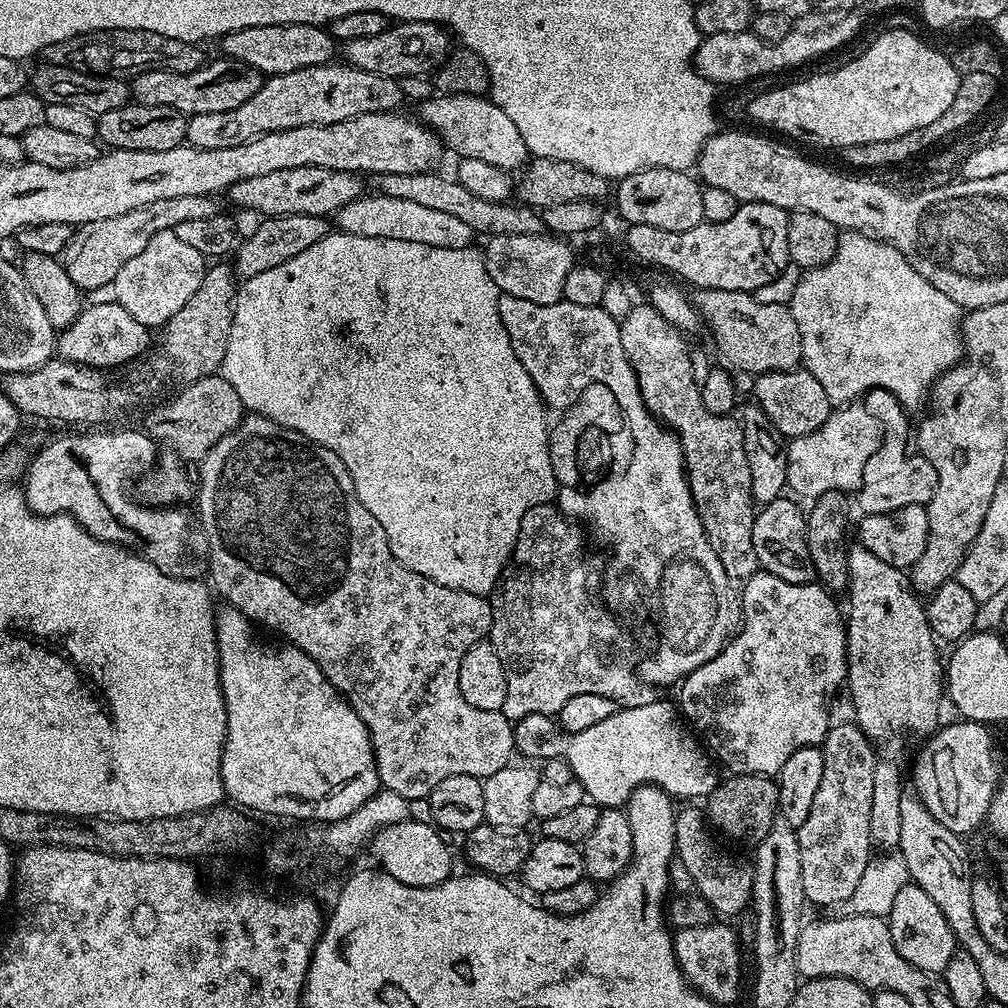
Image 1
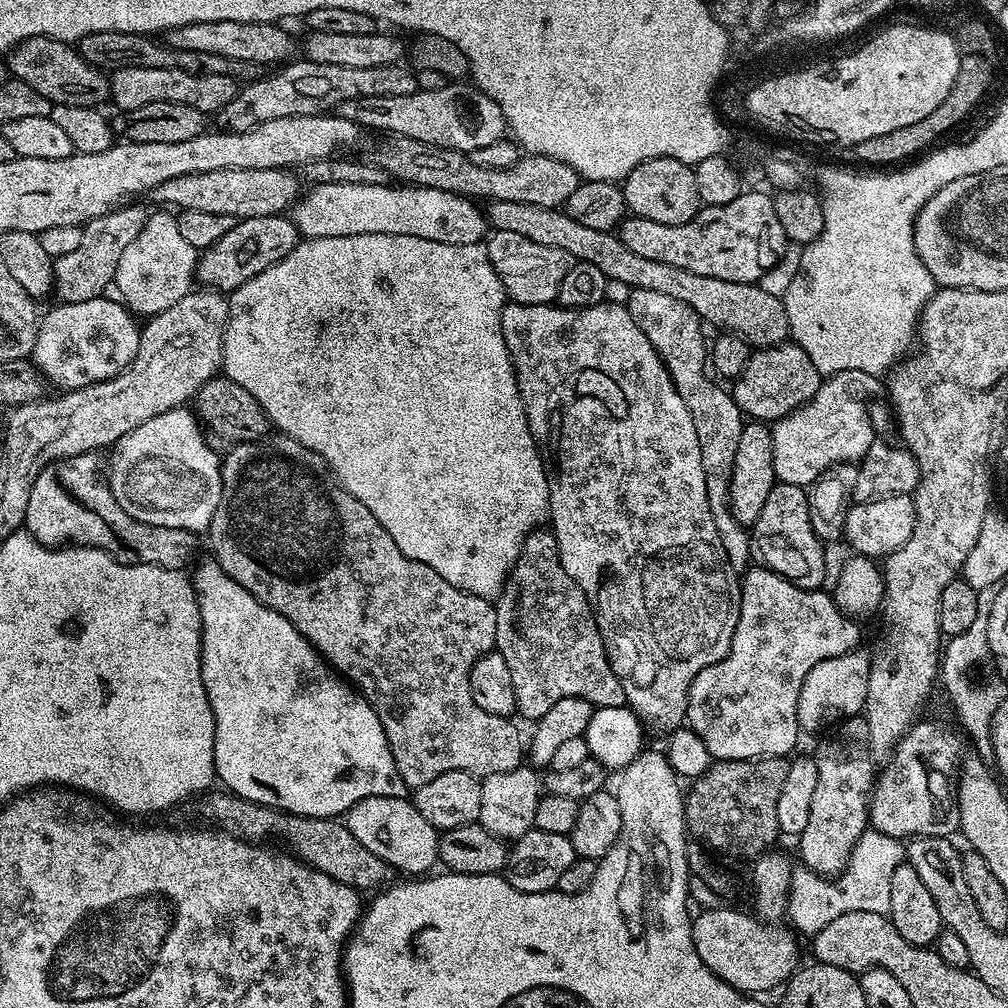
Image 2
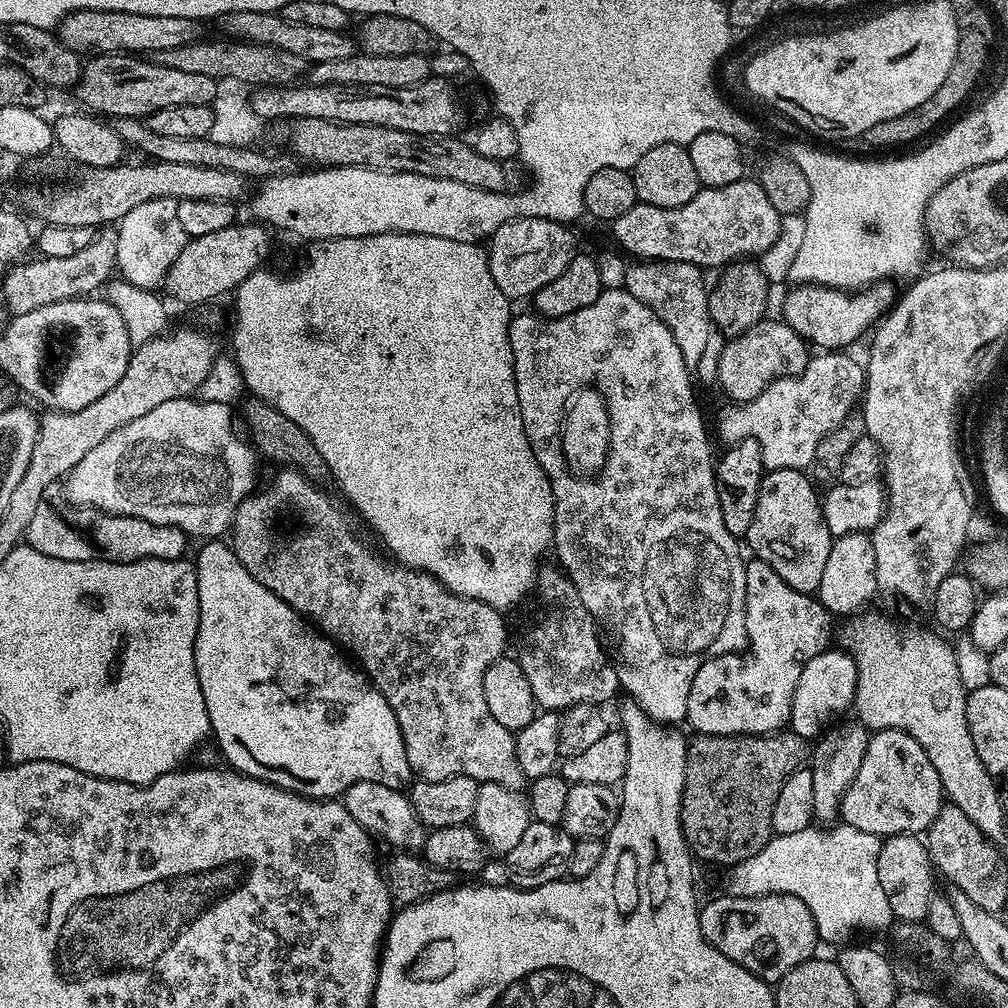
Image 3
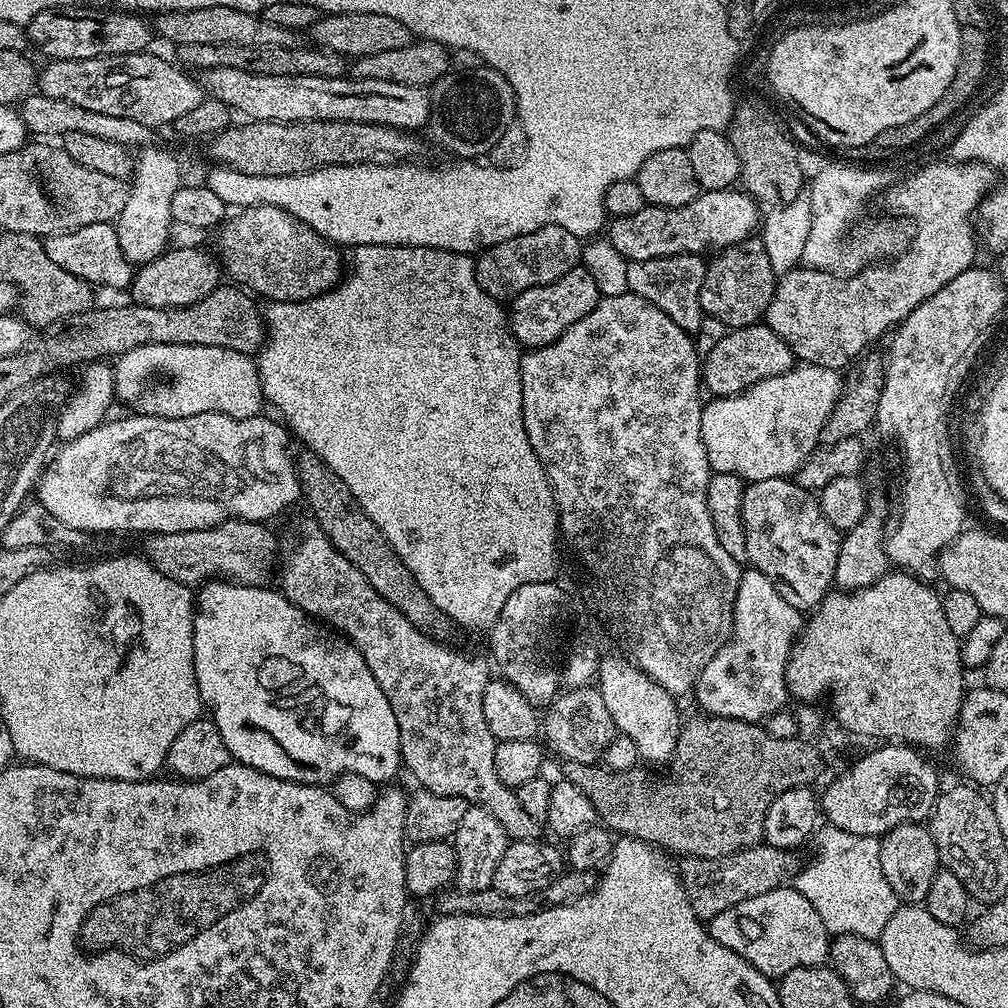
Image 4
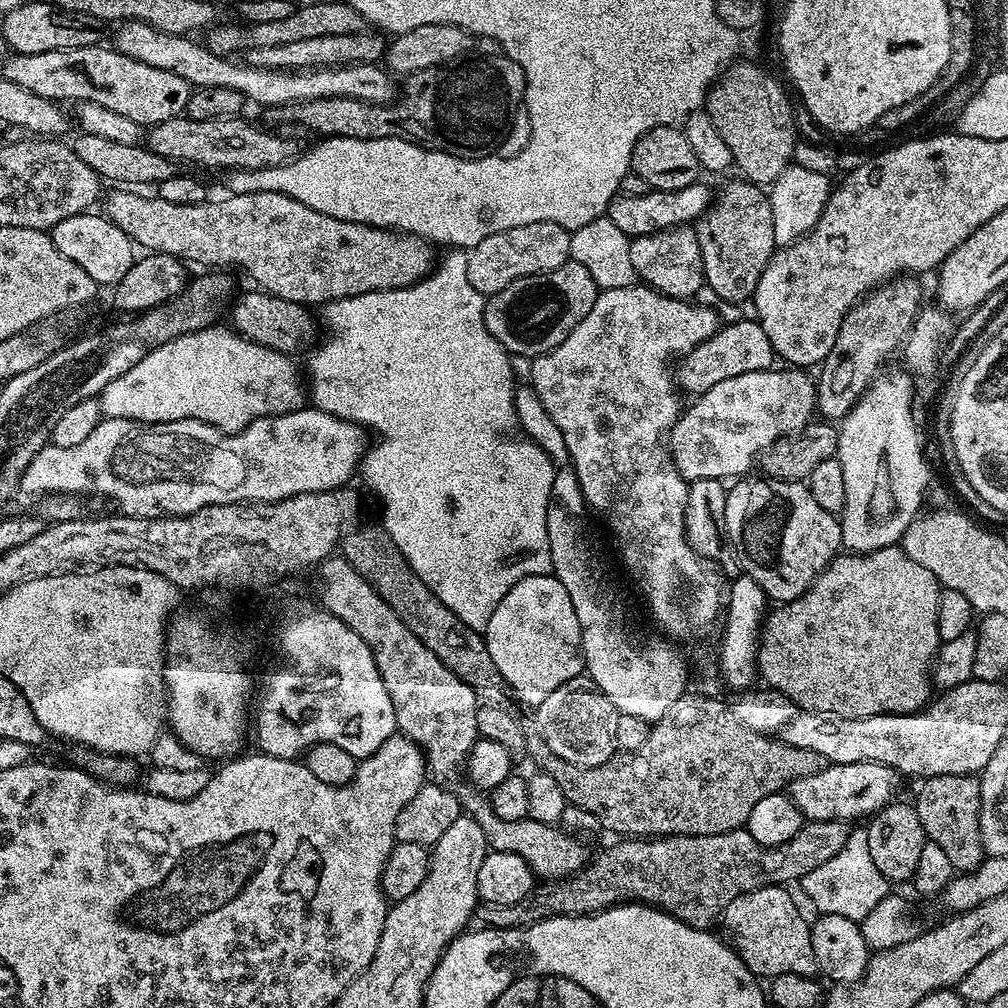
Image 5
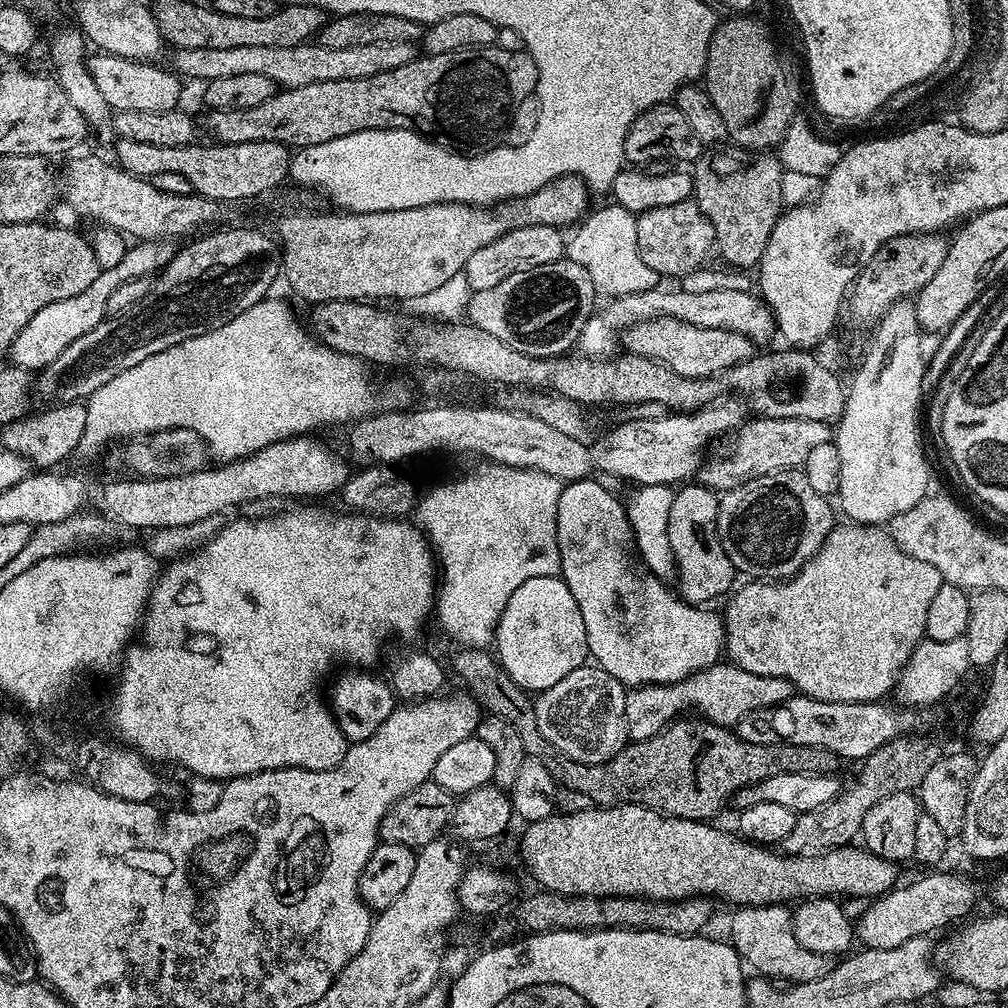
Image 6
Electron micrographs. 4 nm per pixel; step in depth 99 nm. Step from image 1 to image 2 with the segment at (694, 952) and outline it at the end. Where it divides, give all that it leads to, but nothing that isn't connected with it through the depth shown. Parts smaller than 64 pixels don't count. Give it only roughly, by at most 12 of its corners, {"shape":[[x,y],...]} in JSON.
{"shape":[[736,908],[695,913],[704,965],[745,994],[798,968],[791,927]]}

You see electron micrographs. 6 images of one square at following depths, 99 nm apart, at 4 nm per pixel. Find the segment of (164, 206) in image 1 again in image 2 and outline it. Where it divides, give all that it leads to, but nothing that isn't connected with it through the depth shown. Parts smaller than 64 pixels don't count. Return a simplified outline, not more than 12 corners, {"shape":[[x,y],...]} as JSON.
{"shape":[[123,205],[88,221],[55,257],[63,303],[93,300],[114,280],[147,210]]}

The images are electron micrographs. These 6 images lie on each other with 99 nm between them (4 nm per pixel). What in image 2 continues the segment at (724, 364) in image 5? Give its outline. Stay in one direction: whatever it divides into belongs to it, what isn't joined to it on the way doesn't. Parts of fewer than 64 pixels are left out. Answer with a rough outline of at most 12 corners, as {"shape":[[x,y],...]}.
{"shape":[[795,342],[749,355],[730,391],[745,417],[775,422],[820,388]]}

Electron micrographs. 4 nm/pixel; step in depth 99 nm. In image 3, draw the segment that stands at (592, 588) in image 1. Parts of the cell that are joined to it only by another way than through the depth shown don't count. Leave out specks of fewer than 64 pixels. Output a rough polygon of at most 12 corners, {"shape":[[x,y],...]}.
{"shape":[[559,567],[518,653],[544,710],[604,706],[622,685]]}

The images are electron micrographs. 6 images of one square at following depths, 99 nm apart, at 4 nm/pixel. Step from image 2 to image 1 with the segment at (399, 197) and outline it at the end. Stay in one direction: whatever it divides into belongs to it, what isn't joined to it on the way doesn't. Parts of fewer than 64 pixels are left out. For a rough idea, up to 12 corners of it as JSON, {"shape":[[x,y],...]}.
{"shape":[[365,194],[342,206],[339,231],[466,247],[459,218]]}

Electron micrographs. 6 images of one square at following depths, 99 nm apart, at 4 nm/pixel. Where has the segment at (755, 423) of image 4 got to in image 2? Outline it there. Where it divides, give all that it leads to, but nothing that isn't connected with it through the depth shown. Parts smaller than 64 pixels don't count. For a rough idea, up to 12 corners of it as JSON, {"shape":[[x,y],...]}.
{"shape":[[862,370],[827,377],[771,425],[781,484],[807,486],[859,462],[872,424],[852,388]]}

